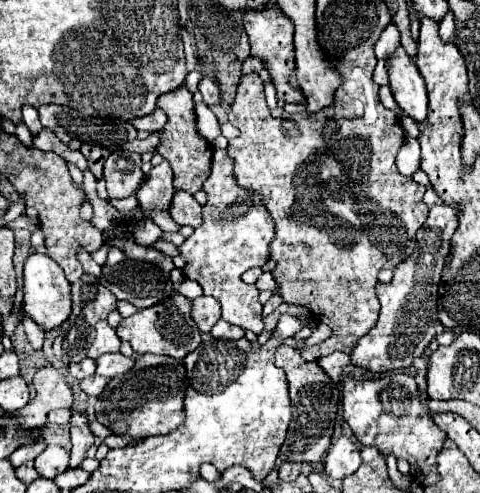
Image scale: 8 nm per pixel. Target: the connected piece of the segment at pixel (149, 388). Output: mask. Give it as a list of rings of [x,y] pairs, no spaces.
[[[143,354],[135,360],[135,366],[127,374],[109,380],[103,394],[95,402],[95,416],[117,436],[129,436],[137,440],[147,436],[165,436],[185,420],[185,390],[187,378],[181,362],[173,360],[171,356]]]

